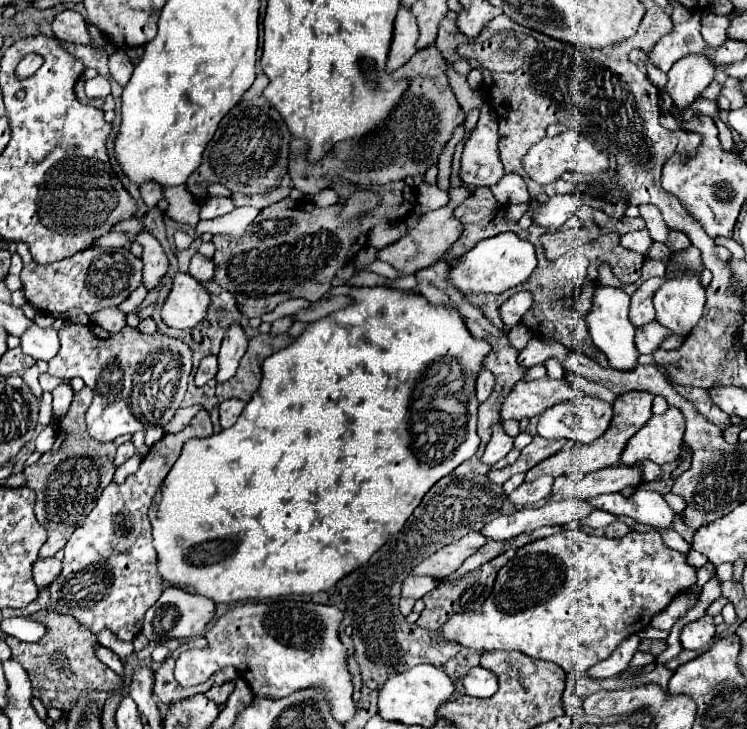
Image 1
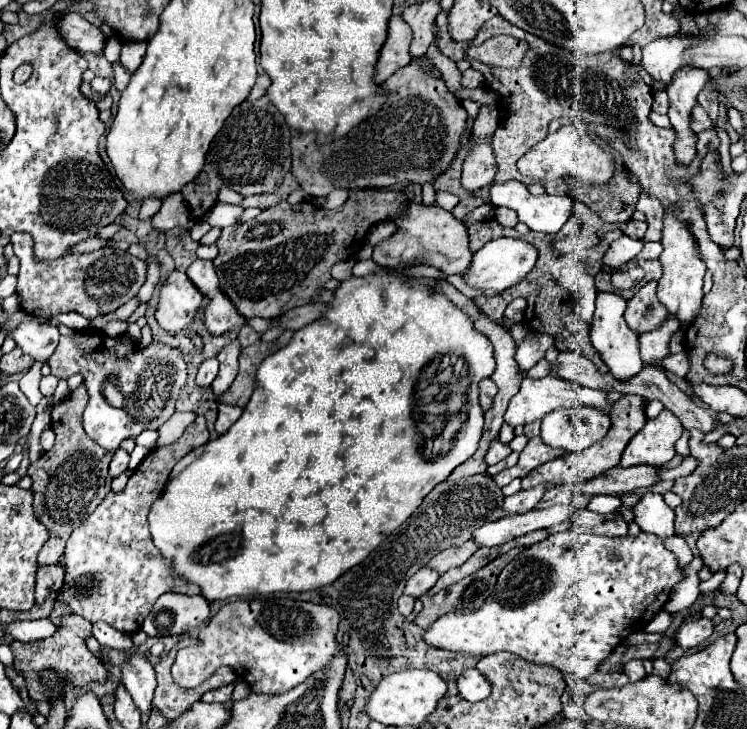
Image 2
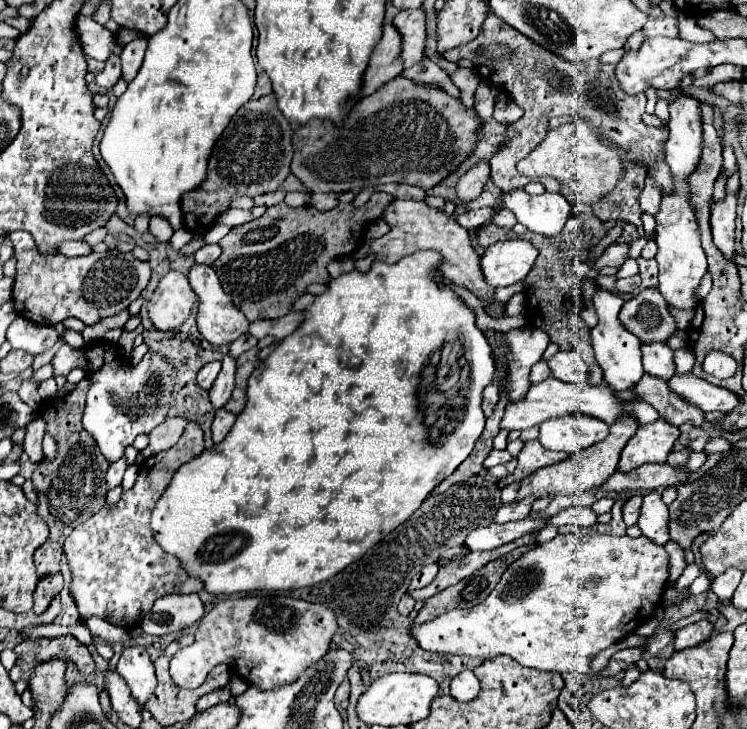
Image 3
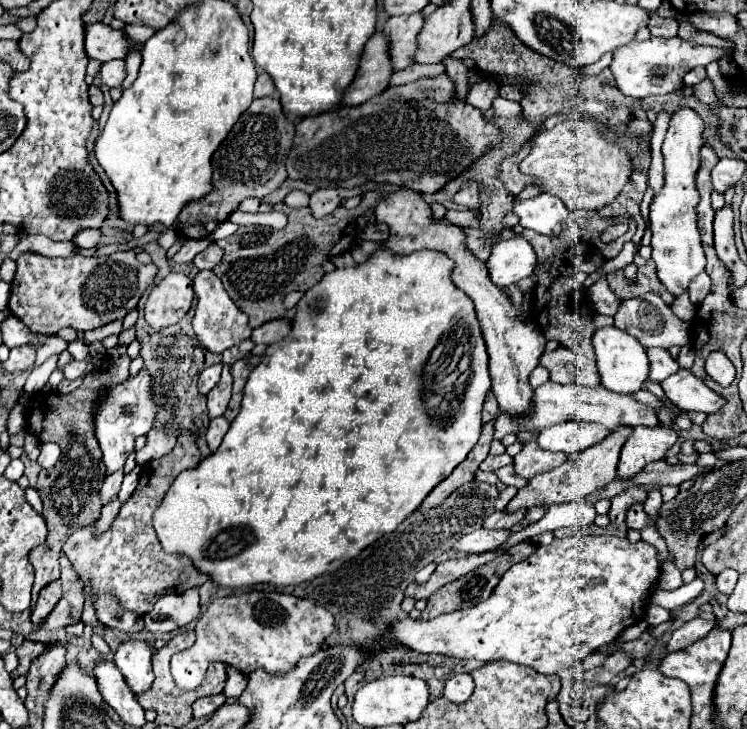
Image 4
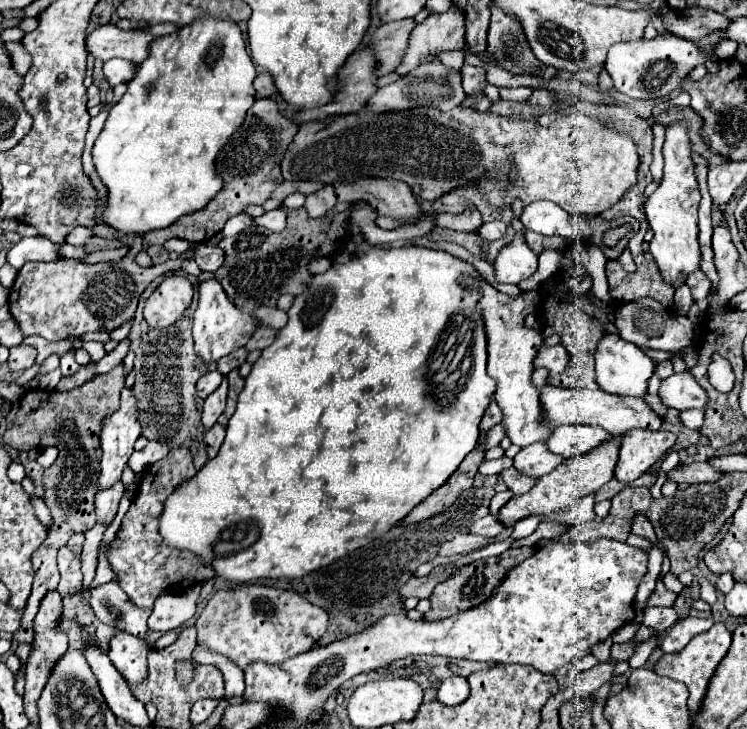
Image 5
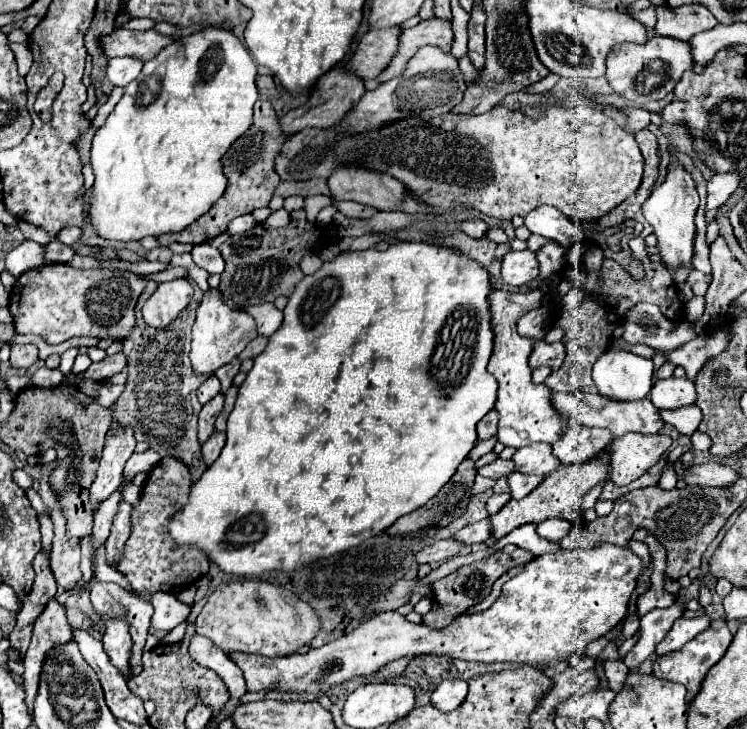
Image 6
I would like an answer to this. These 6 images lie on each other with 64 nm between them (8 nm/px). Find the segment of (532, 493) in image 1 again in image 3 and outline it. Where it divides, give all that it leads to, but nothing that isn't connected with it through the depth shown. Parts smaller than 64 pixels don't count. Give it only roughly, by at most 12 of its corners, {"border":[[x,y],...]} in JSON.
{"border":[[534,502],[500,506],[492,522],[506,524],[530,516]]}

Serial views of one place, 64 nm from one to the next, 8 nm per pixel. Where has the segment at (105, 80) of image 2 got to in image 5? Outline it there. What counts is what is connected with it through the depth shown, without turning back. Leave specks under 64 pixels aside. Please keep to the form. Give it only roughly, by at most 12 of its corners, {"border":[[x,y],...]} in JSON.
{"border":[[130,60],[104,62],[110,86],[130,82],[136,68]]}

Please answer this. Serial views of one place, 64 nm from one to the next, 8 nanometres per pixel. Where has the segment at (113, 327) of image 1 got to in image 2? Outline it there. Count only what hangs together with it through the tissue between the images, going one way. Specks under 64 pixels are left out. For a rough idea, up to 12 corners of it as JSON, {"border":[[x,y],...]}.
{"border":[[114,320],[104,326],[104,334],[118,338],[128,328],[126,322]]}

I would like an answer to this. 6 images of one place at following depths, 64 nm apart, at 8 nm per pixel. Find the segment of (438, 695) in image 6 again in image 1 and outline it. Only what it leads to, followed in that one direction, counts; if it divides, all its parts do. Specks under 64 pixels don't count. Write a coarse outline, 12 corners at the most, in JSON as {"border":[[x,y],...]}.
{"border":[[482,666],[464,676],[466,696],[488,698],[496,692],[496,678]]}

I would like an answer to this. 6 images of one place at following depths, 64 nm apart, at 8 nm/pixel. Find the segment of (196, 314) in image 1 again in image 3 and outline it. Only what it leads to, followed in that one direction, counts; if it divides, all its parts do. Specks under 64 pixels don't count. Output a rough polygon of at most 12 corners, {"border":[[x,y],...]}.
{"border":[[170,270],[148,300],[156,330],[178,328],[196,300],[186,274]]}

